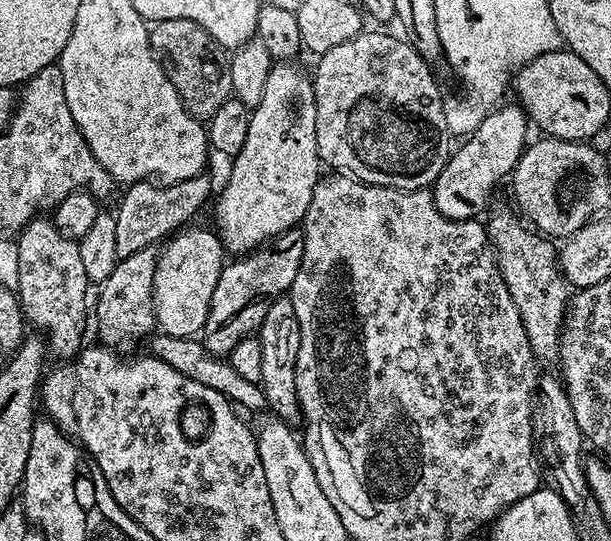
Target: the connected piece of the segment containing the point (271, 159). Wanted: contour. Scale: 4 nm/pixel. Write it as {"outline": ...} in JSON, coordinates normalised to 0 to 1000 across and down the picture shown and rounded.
{"outline":[[[478,113],[447,115],[429,187],[409,205],[403,268],[378,296],[373,333],[360,362],[358,353],[352,362],[352,425],[368,466],[386,475],[404,471],[440,442],[496,414],[501,386],[507,386],[507,364],[514,364],[517,338],[527,327],[514,246],[511,139],[484,120]]]}

